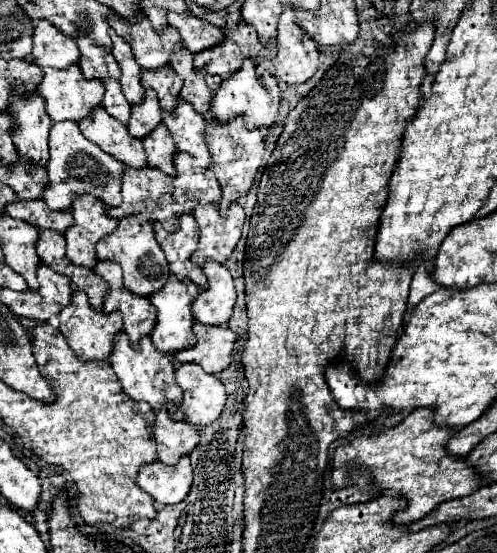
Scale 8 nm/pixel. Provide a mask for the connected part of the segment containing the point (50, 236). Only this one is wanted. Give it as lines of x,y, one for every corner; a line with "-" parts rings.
41,231
37,241
37,253
47,267
53,267
53,271
63,273
67,257
65,257
65,237
61,233

